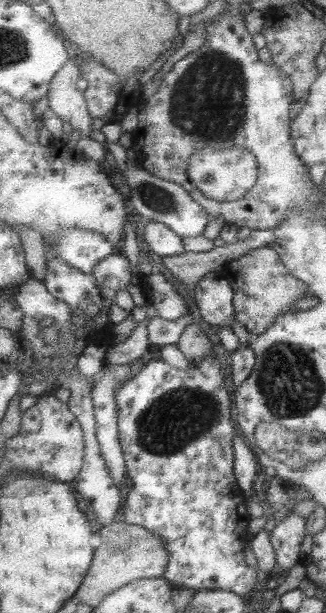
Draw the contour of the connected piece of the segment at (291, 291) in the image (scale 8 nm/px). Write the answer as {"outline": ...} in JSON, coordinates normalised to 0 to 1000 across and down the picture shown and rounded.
{"outline":[[[834,401],[779,406],[699,429],[699,454],[718,460],[721,519],[776,546],[804,546],[840,532],[847,520],[908,507],[902,493],[948,481],[945,463],[890,447],[877,429]]]}

